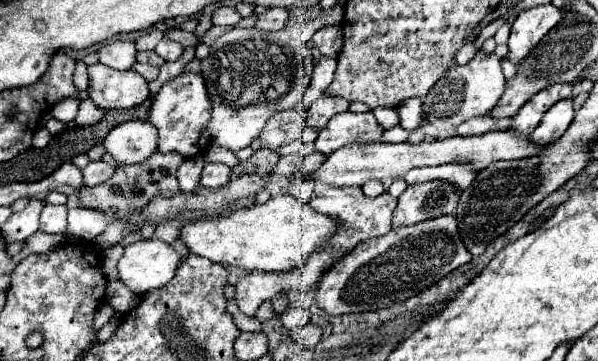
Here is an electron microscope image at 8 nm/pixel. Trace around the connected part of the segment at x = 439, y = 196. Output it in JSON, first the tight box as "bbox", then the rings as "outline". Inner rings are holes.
{"bbox":[392,181,460,227],"outline":[[[444,181],[408,185],[408,189],[398,197],[392,227],[416,225],[424,219],[456,213],[458,197],[460,193],[456,193],[456,189],[452,189],[450,185],[444,185]]]}

